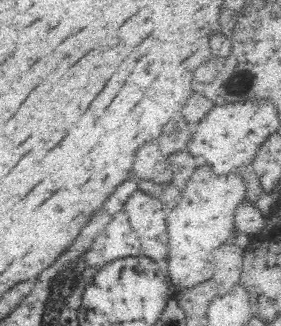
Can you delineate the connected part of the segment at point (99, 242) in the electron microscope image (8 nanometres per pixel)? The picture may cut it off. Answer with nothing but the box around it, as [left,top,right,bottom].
[86,211,142,267]

